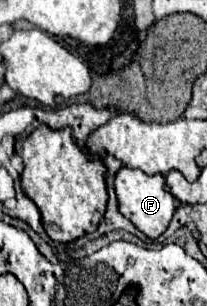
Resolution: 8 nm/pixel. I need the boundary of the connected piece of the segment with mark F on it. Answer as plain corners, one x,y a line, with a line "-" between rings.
123,166
115,176
115,192
117,192
117,200
119,200
119,212
125,218
129,218
147,238
155,240
167,230
167,226
173,218
173,212
177,208
177,202
171,196
171,192
165,190
165,178
161,174
149,176
141,170

